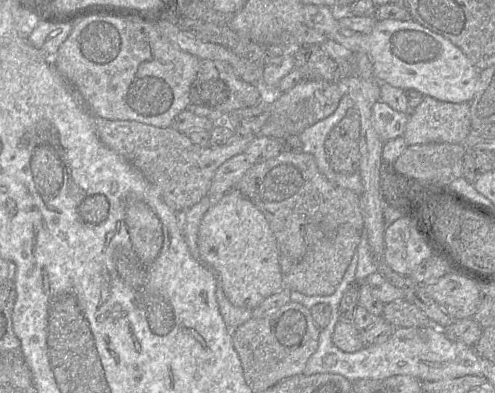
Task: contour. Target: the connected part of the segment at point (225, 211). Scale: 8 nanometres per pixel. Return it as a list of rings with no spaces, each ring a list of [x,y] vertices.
[[[237,189],[215,201],[198,230],[200,261],[215,271],[227,299],[235,306],[254,309],[284,286],[276,238],[261,211]]]

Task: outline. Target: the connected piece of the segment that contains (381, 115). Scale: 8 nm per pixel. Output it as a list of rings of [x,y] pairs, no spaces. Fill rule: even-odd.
[[[381,100],[373,105],[372,113],[374,129],[383,142],[403,135],[409,114],[396,111]]]

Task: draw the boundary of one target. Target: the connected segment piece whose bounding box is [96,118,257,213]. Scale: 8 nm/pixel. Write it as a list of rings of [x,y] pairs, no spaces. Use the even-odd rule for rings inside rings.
[[[96,119],[100,141],[140,170],[165,204],[177,213],[185,212],[206,196],[217,168],[231,157],[244,152],[257,137],[234,134],[222,146],[200,147],[192,143],[188,135],[172,127],[159,128],[129,120]]]

